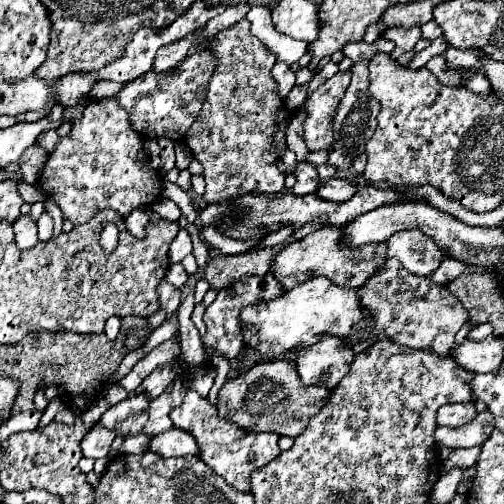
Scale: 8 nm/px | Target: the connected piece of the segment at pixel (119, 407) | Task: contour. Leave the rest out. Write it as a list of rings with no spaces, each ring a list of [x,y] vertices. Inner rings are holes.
[[[140,393],[134,397],[128,397],[104,411],[104,415],[98,419],[96,425],[108,427],[110,431],[116,431],[122,437],[134,437],[142,431],[142,427],[148,421],[148,395]]]

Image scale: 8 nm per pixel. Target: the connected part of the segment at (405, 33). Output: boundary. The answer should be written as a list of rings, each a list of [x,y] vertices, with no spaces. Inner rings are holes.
[[[412,27],[412,29],[386,29],[386,31],[382,33],[382,37],[396,43],[394,51],[390,53],[390,57],[396,61],[402,53],[410,51],[410,49],[418,43],[418,39],[420,39],[422,35],[420,35],[420,27]]]

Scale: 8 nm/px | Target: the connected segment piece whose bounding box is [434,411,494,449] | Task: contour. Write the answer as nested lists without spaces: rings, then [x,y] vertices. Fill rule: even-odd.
[[[490,411],[478,413],[470,423],[466,423],[464,427],[448,429],[448,427],[438,427],[434,431],[434,439],[438,445],[442,447],[450,447],[450,449],[458,449],[458,447],[474,447],[474,445],[482,445],[490,433],[494,429],[494,419]]]

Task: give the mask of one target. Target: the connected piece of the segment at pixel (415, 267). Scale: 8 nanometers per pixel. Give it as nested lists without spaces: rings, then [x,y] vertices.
[[[398,231],[384,243],[388,247],[388,257],[396,257],[402,267],[414,275],[432,275],[442,259],[448,257],[422,231]]]

